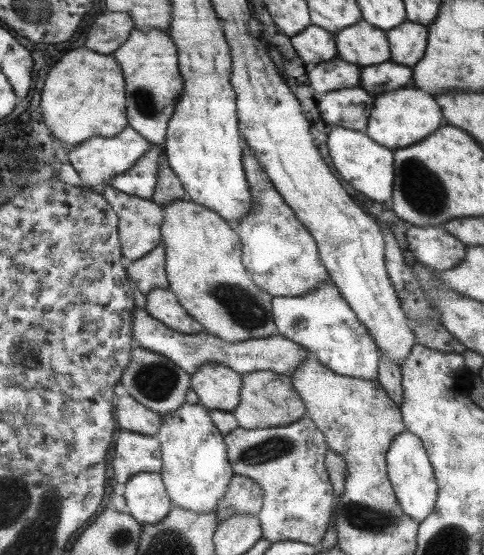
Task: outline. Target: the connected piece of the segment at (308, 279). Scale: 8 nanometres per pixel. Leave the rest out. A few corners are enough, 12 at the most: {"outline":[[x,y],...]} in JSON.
{"outline":[[243,141],[253,205],[233,226],[273,297],[330,281],[314,237]]}

